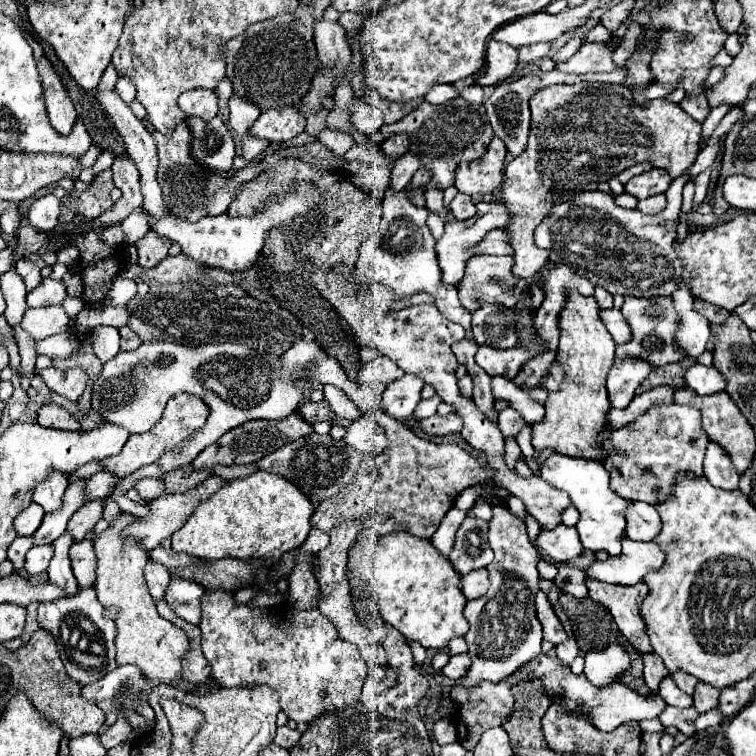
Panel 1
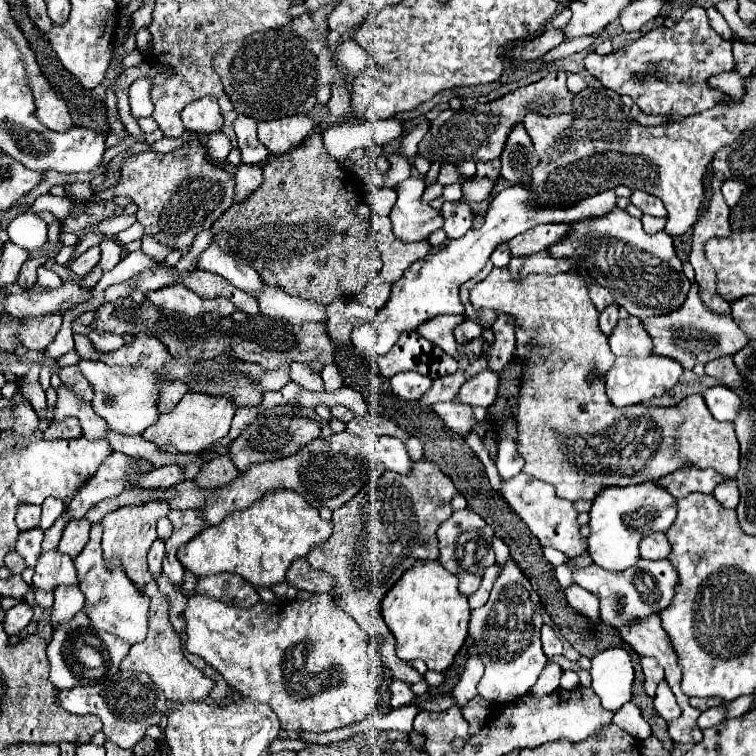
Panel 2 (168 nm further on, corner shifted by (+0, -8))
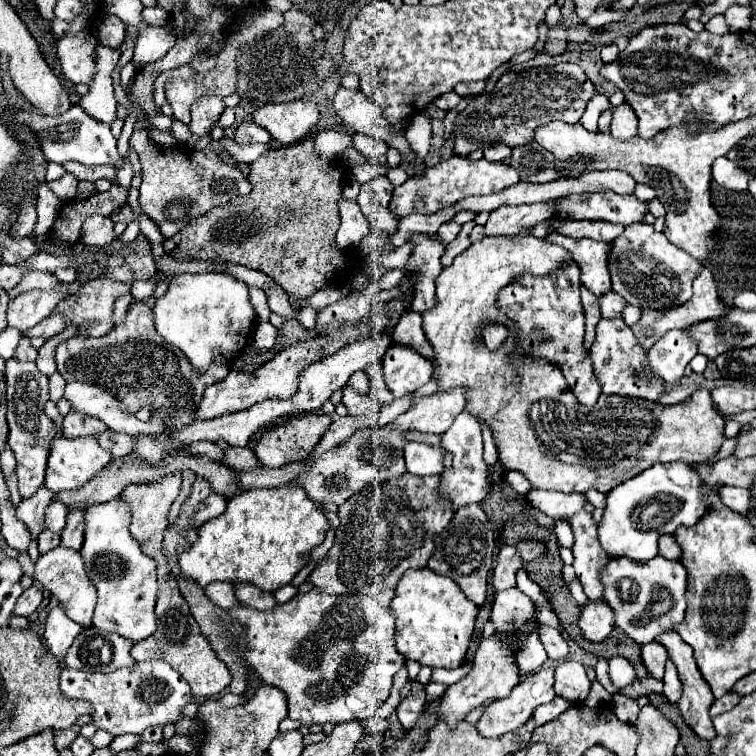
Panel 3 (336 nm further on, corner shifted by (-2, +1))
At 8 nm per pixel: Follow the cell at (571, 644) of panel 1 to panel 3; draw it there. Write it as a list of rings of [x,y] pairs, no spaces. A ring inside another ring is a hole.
[[[541,668],[533,676],[527,676],[521,684],[517,684],[507,698],[501,698],[501,700],[487,704],[481,720],[477,722],[477,730],[487,738],[497,738],[501,734],[507,734],[519,726],[523,726],[523,720],[529,719],[535,707],[545,704],[545,702],[551,702],[555,698],[553,672],[555,672],[553,668]]]

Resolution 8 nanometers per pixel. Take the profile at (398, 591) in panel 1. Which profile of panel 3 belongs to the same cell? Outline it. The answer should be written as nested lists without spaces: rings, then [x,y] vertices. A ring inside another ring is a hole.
[[[429,568],[405,572],[401,584],[397,584],[397,596],[391,600],[391,612],[397,620],[395,646],[405,658],[447,670],[463,664],[479,608],[465,598],[449,576],[441,576]]]

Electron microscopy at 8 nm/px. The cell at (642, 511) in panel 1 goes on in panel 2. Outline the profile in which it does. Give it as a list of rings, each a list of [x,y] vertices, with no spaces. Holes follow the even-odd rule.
[[[655,533],[641,541],[641,557],[643,559],[659,561],[659,559],[667,559],[669,553],[671,553],[671,545],[663,533]]]

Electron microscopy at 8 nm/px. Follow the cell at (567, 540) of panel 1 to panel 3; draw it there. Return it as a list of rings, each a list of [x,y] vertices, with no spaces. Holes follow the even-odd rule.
[[[655,556],[647,562],[613,558],[609,566],[601,570],[601,582],[605,584],[605,602],[613,608],[615,624],[637,644],[653,642],[655,636],[683,620],[687,572],[677,560],[663,556]]]

